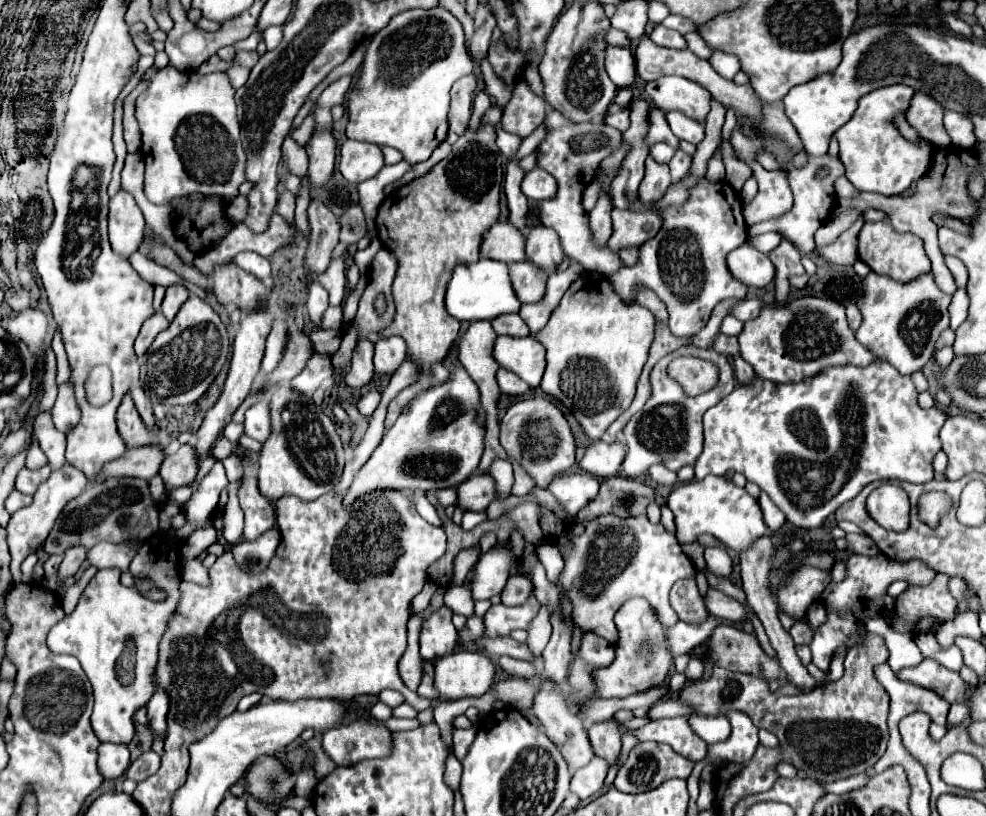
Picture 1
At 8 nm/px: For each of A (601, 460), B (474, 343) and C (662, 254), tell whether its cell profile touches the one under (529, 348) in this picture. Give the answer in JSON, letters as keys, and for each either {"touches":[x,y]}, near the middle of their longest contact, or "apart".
{"A":"apart","B":{"touches":[492,352]},"C":"apart"}

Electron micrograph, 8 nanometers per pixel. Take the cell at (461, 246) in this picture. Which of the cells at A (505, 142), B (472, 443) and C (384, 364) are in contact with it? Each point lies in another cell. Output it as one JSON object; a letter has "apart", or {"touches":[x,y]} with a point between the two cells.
{"A":{"touches":[497,144]},"B":{"touches":[407,405]},"C":{"touches":[403,339]}}

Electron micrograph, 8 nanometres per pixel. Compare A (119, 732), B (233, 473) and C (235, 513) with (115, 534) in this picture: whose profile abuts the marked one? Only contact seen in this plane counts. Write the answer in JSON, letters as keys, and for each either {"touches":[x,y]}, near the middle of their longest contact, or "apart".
{"A":{"touches":[149,538]},"B":"apart","C":"apart"}

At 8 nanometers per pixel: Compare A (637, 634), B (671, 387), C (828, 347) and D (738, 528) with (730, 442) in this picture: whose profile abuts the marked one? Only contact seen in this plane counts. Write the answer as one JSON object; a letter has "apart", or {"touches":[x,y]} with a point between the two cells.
{"A":"apart","B":{"touches":[702,424]},"C":{"touches":[814,373]},"D":{"touches":[711,474]}}

